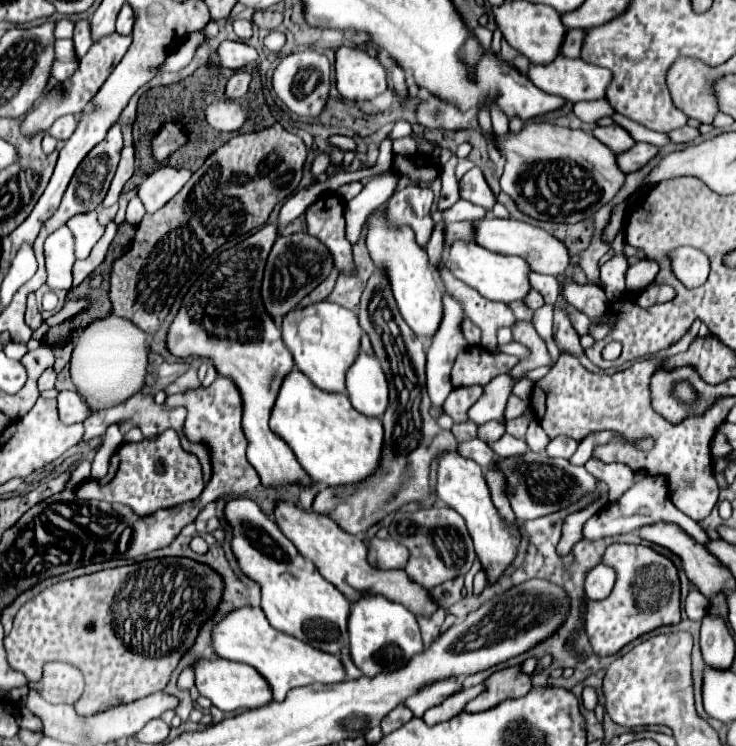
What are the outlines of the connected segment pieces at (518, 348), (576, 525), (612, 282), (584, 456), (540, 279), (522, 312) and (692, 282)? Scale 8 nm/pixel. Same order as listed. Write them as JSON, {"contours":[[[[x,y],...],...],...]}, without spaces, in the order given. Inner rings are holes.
{"contours":[[[[519,342],[501,344],[501,346],[497,346],[497,348],[499,348],[499,352],[503,352],[503,354],[513,354],[513,356],[517,356],[519,360],[523,360],[523,358],[529,356],[529,350],[527,350],[523,344],[519,344]]],[[[599,496],[597,500],[593,500],[589,506],[585,506],[583,510],[569,514],[563,522],[563,538],[559,542],[559,554],[565,556],[569,554],[569,550],[573,548],[573,544],[577,544],[579,540],[583,540],[583,526],[585,522],[597,514],[599,510],[603,510],[607,506],[607,496]]],[[[623,230],[619,232],[619,238],[615,238],[615,258],[611,258],[609,262],[605,262],[601,266],[601,280],[605,282],[605,294],[607,298],[615,300],[619,296],[623,296],[623,292],[627,292],[625,288],[625,270],[627,270],[627,258],[623,256]]],[[[601,432],[601,434],[595,434],[595,436],[589,436],[587,440],[583,440],[575,452],[575,456],[569,460],[571,464],[577,464],[577,466],[585,466],[585,462],[591,458],[591,450],[595,444],[599,442],[609,442],[611,440],[611,432]]],[[[529,272],[529,284],[531,284],[531,288],[541,292],[541,296],[545,298],[545,304],[555,304],[557,296],[559,296],[559,286],[557,286],[557,278],[555,276]]],[[[515,300],[515,302],[511,302],[509,304],[509,308],[513,310],[513,314],[515,314],[515,318],[517,318],[517,322],[531,322],[531,316],[533,316],[533,312],[521,302],[521,300]]],[[[682,246],[672,250],[669,258],[675,276],[687,288],[697,288],[706,282],[709,275],[709,259],[703,252]]]]}

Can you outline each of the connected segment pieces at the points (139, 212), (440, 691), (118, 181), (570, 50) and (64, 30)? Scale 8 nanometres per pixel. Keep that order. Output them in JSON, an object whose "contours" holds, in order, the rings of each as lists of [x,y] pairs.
{"contours":[[[[137,196],[131,198],[131,202],[129,202],[129,206],[127,206],[127,222],[129,222],[131,226],[137,226],[137,224],[141,222],[143,214],[145,214],[145,208],[143,208],[141,200],[139,200]]],[[[456,679],[440,680],[427,686],[427,690],[419,690],[419,694],[413,694],[411,698],[407,698],[405,706],[413,712],[413,716],[423,718],[425,710],[441,704],[445,698],[449,698],[462,689],[462,684]]],[[[125,146],[121,150],[121,160],[119,160],[119,166],[117,166],[117,172],[115,172],[115,178],[111,182],[111,188],[103,200],[101,206],[113,206],[125,186],[125,182],[133,176],[133,146]]],[[[567,30],[565,38],[563,38],[563,44],[559,48],[559,54],[565,56],[565,58],[579,58],[583,36],[585,36],[583,30]]],[[[63,18],[63,20],[59,20],[57,24],[55,24],[55,38],[57,40],[61,40],[61,38],[71,38],[71,34],[73,34],[73,22],[69,20],[69,18]]]]}

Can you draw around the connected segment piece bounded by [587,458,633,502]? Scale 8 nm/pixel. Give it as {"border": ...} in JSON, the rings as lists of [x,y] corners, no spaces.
{"border":[[[591,458],[587,462],[587,470],[595,478],[603,480],[609,486],[609,490],[613,490],[613,502],[617,502],[633,486],[633,474],[627,472],[629,468],[623,464],[601,464],[599,460]]]}

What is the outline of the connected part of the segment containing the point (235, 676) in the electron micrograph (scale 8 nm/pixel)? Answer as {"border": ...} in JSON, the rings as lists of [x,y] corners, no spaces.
{"border":[[[197,658],[189,666],[195,670],[195,688],[199,690],[199,694],[209,698],[211,704],[223,712],[259,708],[259,706],[265,706],[267,702],[271,702],[271,690],[263,682],[263,676],[257,674],[257,670],[247,664],[221,660],[221,658],[215,658],[215,660]]]}

